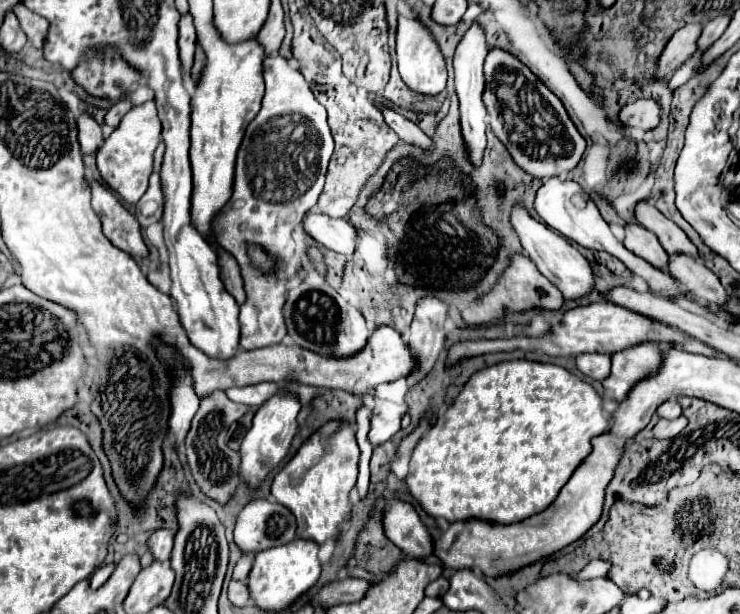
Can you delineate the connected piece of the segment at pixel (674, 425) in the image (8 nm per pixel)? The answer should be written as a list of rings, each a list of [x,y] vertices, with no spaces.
[[[684,415],[678,417],[678,419],[674,419],[674,421],[660,419],[660,421],[654,425],[652,435],[654,435],[654,439],[674,439],[674,437],[686,427],[686,423],[688,423],[688,419],[686,419]]]

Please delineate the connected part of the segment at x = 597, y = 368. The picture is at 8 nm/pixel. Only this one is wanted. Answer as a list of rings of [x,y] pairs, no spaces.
[[[584,353],[584,355],[576,357],[576,365],[586,377],[596,379],[596,381],[604,381],[610,375],[612,357],[602,355],[602,353]]]

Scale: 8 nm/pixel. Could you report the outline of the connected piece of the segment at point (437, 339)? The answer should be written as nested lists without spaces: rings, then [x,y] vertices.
[[[424,297],[416,305],[416,315],[408,333],[408,347],[416,359],[414,371],[406,377],[408,387],[418,385],[432,371],[440,349],[444,347],[446,305],[436,297]]]

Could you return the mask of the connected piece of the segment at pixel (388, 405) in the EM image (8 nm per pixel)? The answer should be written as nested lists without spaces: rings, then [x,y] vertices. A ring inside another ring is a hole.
[[[378,401],[372,419],[370,419],[370,431],[368,431],[368,441],[372,447],[378,447],[386,441],[390,441],[398,431],[400,431],[400,421],[402,415],[406,413],[406,403],[398,405],[394,401]]]

